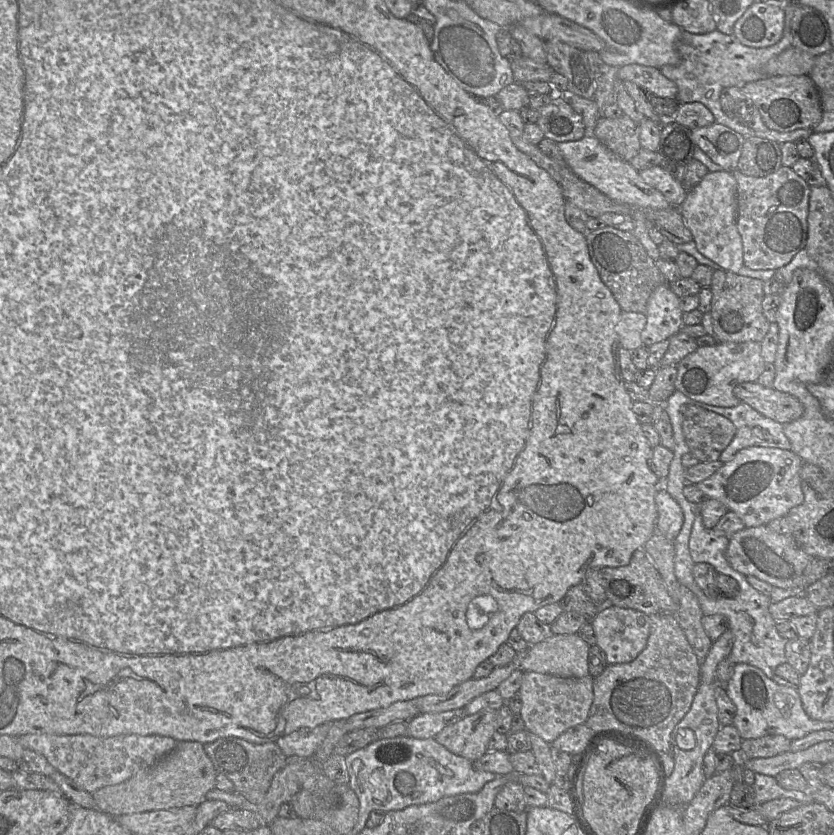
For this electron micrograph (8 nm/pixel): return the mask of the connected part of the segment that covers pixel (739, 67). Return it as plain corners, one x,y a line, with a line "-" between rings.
787,2
781,4
785,11
784,20
784,30
781,40
773,46
765,48
752,48
745,46
738,41
738,39
732,35
726,35
718,30
715,30
708,34
692,34
689,32
683,32
682,37
679,41
678,51
681,55
681,64
679,66
665,65
660,68
661,73
669,80
674,82
678,88
677,99
680,103
693,103
699,102
706,106
714,116
715,123
727,126
737,133
741,134
745,139
752,138
754,136
767,138
769,140
775,141
779,144
786,142
795,143
799,139
809,139
809,137
814,133
813,129
798,129
792,132
778,132
775,130
768,130
766,132
756,132
753,129
735,121
734,119
727,116
721,108
720,97
721,92
729,87
742,87
749,82
755,82
763,80
767,77
765,74
765,65
774,57
778,56
780,53
786,49
792,47
792,19
794,17
795,11
797,9
797,3

